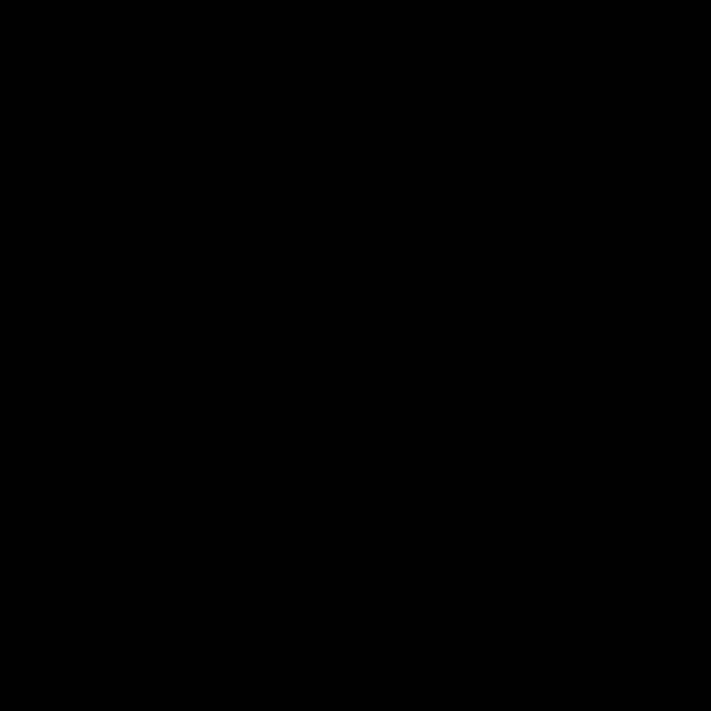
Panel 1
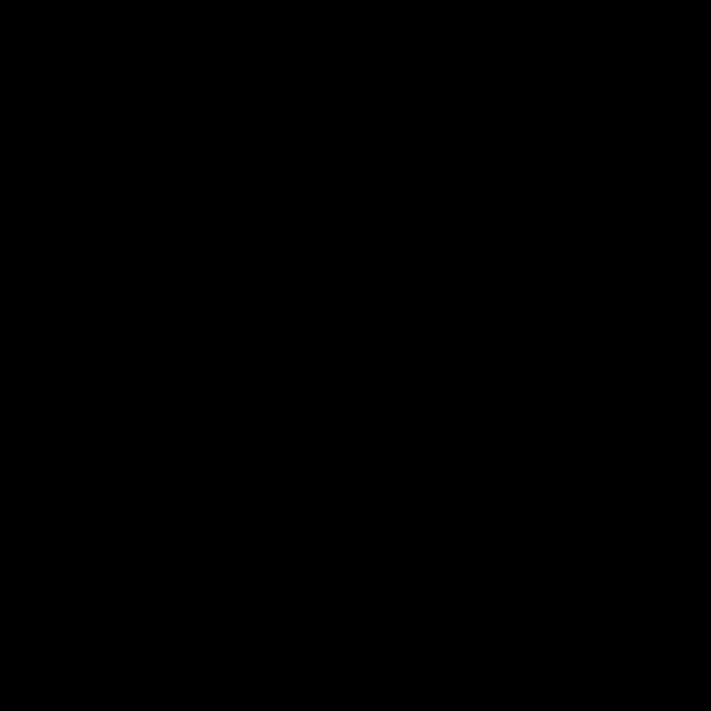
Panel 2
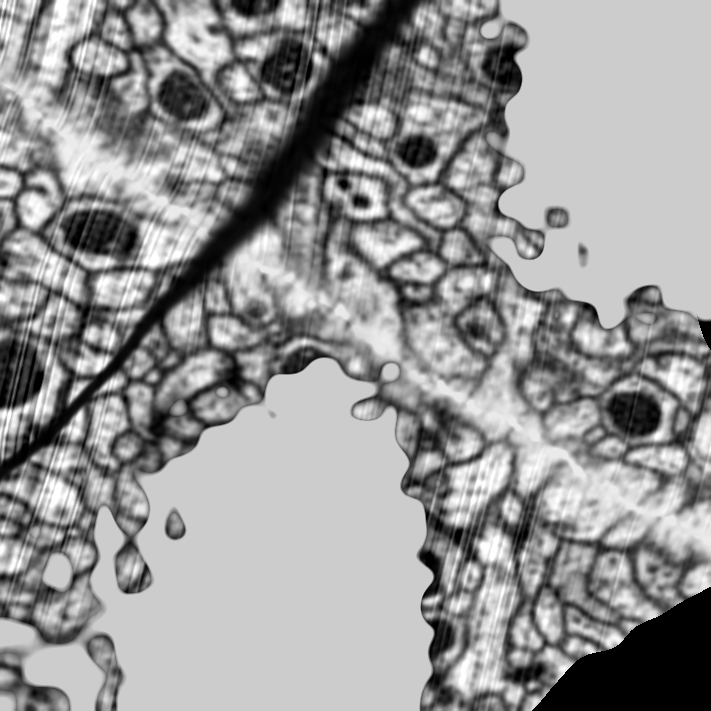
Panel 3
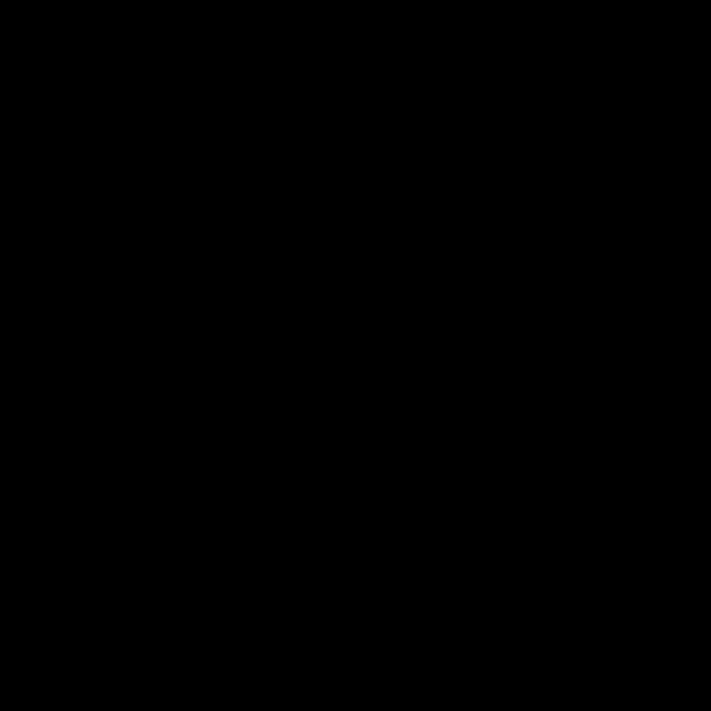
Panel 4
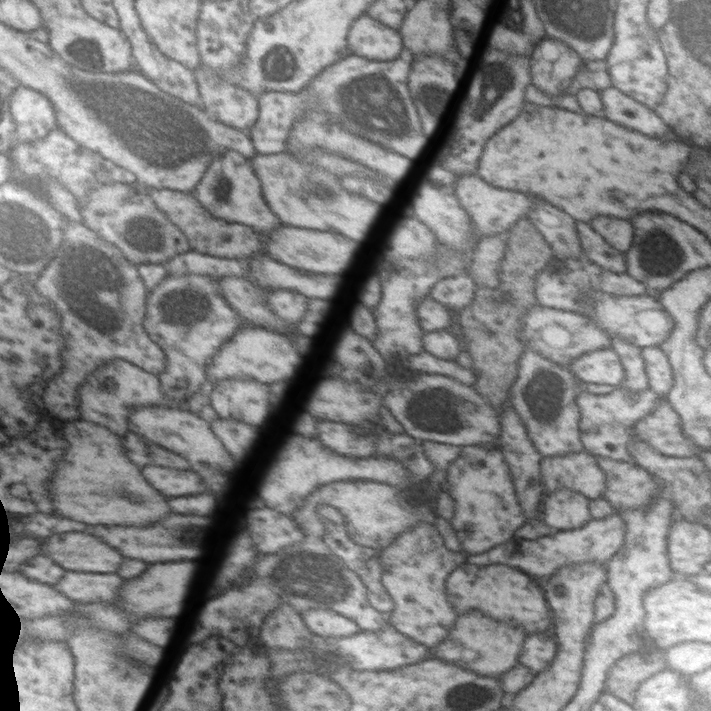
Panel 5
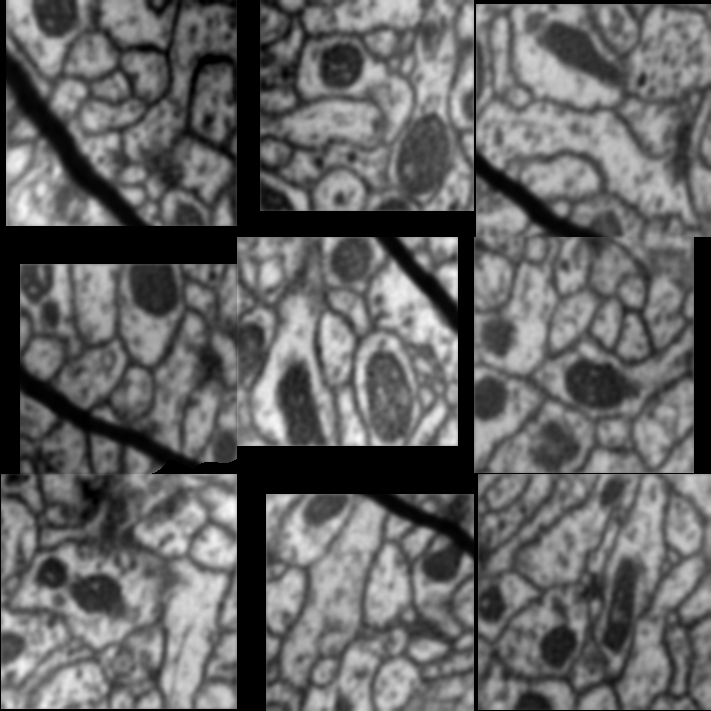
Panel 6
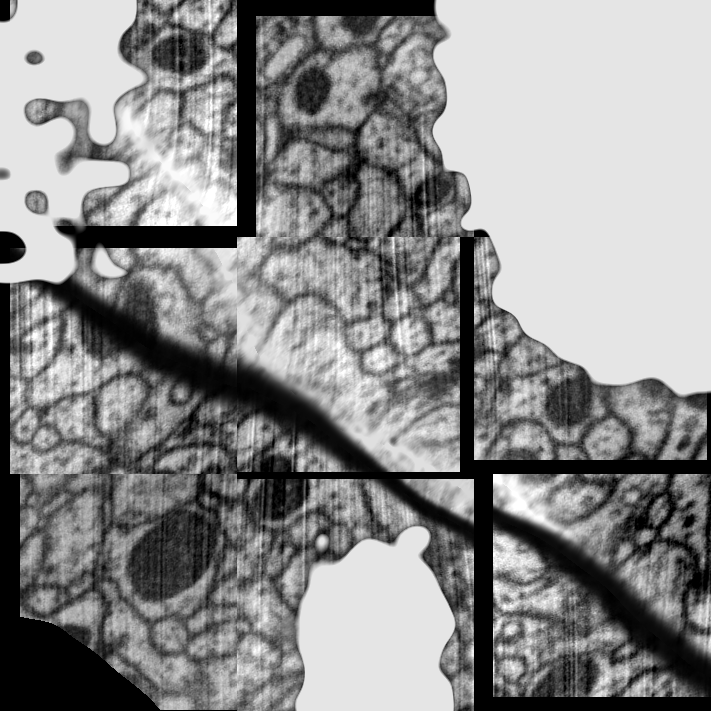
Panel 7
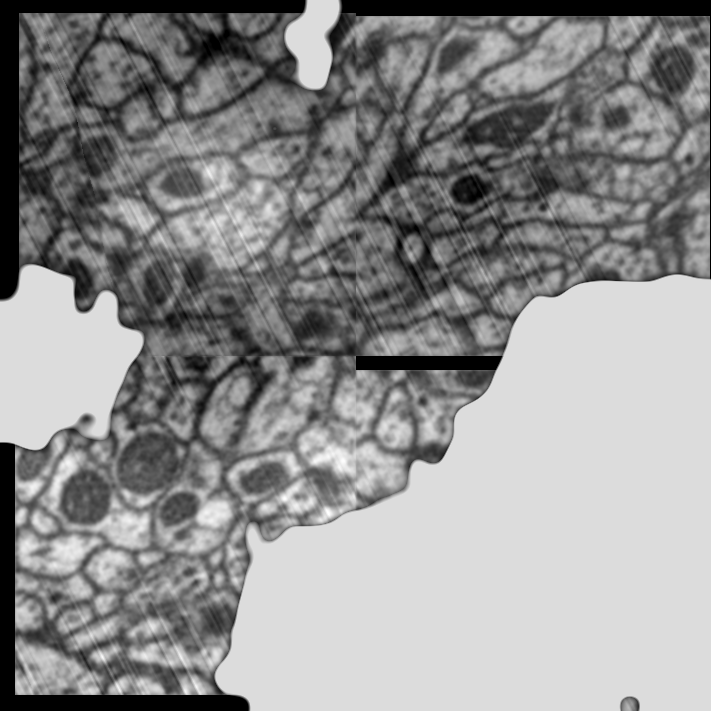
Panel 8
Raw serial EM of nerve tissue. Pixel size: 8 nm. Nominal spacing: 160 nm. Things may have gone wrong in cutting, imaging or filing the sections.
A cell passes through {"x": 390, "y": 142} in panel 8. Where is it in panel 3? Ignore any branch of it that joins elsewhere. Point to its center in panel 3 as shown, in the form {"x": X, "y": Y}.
{"x": 688, "y": 378}

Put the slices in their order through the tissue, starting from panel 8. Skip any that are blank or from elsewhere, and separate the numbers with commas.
8, 6, 7, 5, 3

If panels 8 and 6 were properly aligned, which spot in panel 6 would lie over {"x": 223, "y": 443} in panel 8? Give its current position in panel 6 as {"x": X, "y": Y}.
{"x": 308, "y": 332}

